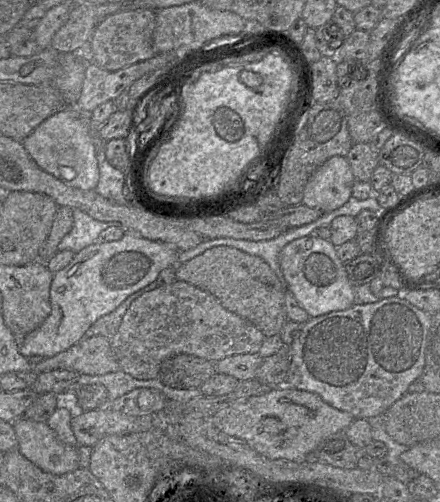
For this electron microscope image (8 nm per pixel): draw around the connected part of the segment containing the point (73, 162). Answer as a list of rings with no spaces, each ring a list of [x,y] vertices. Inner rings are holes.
[[[65,106],[40,123],[22,142],[36,164],[47,173],[66,184],[81,190],[94,190],[99,180],[98,163],[93,144],[94,128],[90,113],[82,113],[76,106]]]

